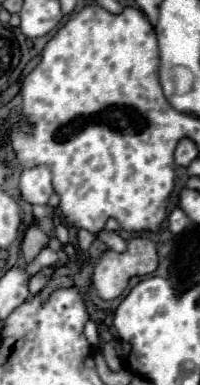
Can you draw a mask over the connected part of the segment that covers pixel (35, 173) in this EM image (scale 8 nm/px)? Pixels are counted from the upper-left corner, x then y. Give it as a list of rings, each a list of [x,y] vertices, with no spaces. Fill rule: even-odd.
[[[37,165],[31,169],[23,169],[21,173],[21,197],[29,201],[31,205],[47,205],[49,197],[53,193],[51,185],[51,171],[45,165]]]

